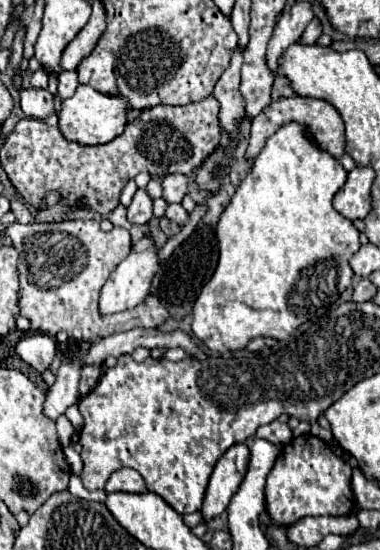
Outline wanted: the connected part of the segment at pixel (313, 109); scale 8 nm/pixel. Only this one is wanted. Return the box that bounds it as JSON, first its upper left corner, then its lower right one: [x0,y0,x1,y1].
[246,95,346,161]

